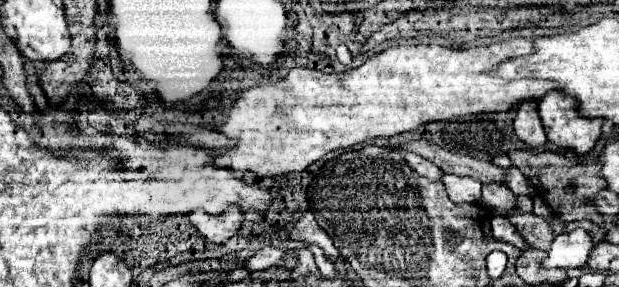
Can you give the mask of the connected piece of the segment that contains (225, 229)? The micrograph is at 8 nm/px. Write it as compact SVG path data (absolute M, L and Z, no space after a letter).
M230 207L224 215L210 215L204 211L190 213L190 223L212 243L226 243L244 223L244 211L238 207Z

